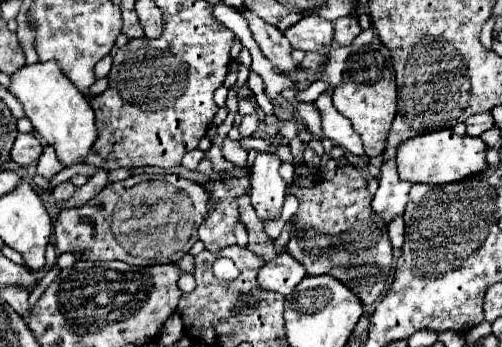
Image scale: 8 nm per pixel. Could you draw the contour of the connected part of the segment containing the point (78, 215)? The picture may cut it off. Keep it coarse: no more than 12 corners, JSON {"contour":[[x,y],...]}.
{"contour":[[132,175],[138,189],[60,211],[58,251],[134,267],[198,241],[208,191]]}

